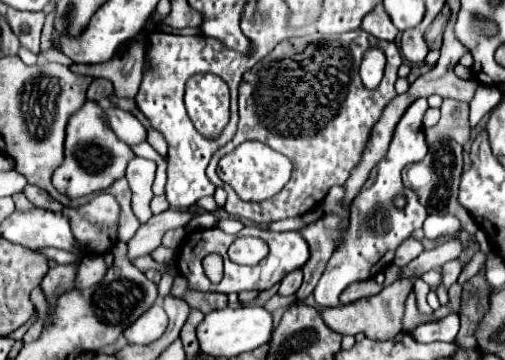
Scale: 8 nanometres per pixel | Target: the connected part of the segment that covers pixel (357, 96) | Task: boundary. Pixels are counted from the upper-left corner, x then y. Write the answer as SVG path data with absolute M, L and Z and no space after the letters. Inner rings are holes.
M363 30L343 32L343 34L337 34L335 38L327 36L321 40L313 40L313 38L305 36L305 38L291 38L291 40L279 42L257 66L253 66L249 72L243 74L243 80L239 84L239 128L237 128L237 134L227 146L223 146L221 150L217 150L213 154L209 168L207 168L207 176L215 186L223 186L223 180L215 172L217 162L245 140L259 140L259 142L271 146L273 150L287 154L287 158L293 162L293 174L291 174L291 180L285 184L285 188L279 194L275 194L273 198L263 200L263 202L243 202L235 194L235 190L229 186L225 210L235 218L247 218L257 224L271 224L271 222L277 222L283 218L303 216L305 212L309 212L315 204L319 204L325 198L325 194L329 192L331 186L335 186L335 184L343 186L349 172L355 168L355 164L359 162L359 158L365 150L371 128L379 120L383 108L397 96L395 80L397 80L397 70L399 70L401 62L403 62L403 58L399 54L399 48L393 42L377 42L373 36L369 36ZM373 46L379 46L383 50L383 54L387 56L387 66L385 66L385 74L383 74L379 86L369 90L361 84L359 66L361 66L363 54Z

